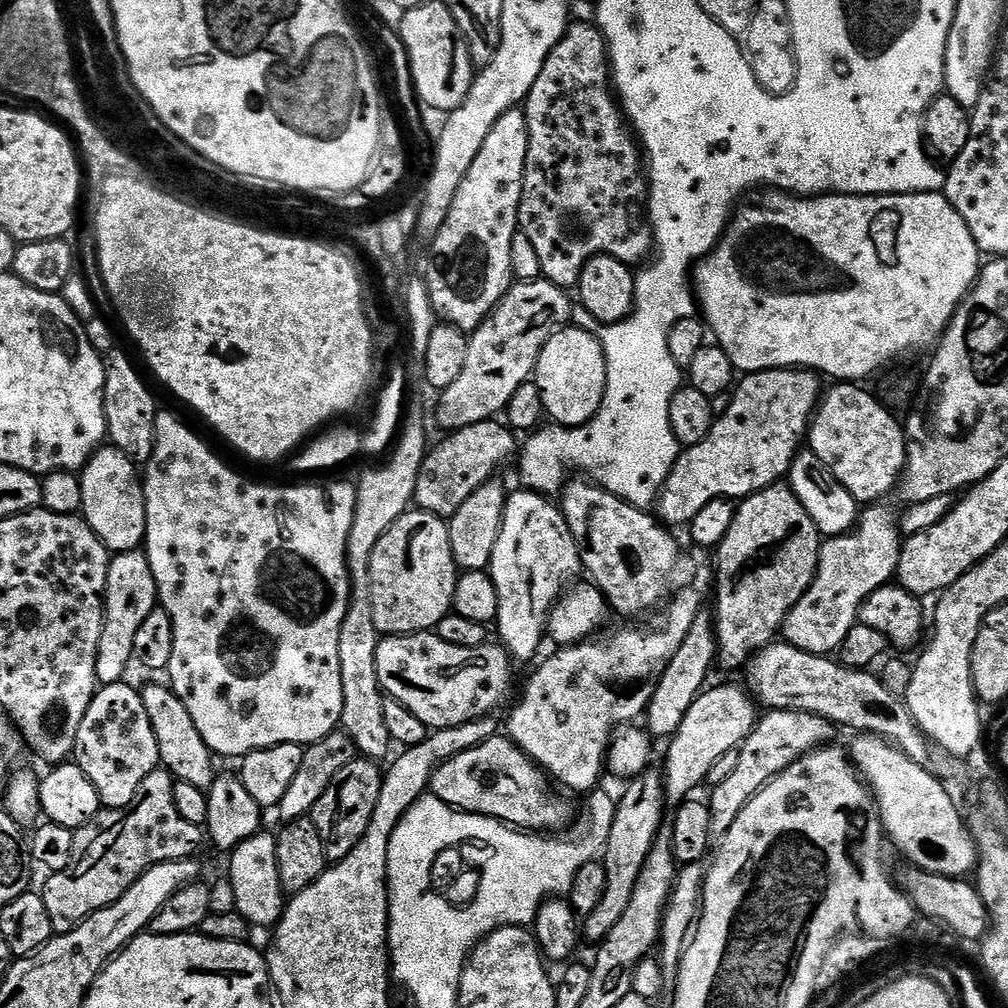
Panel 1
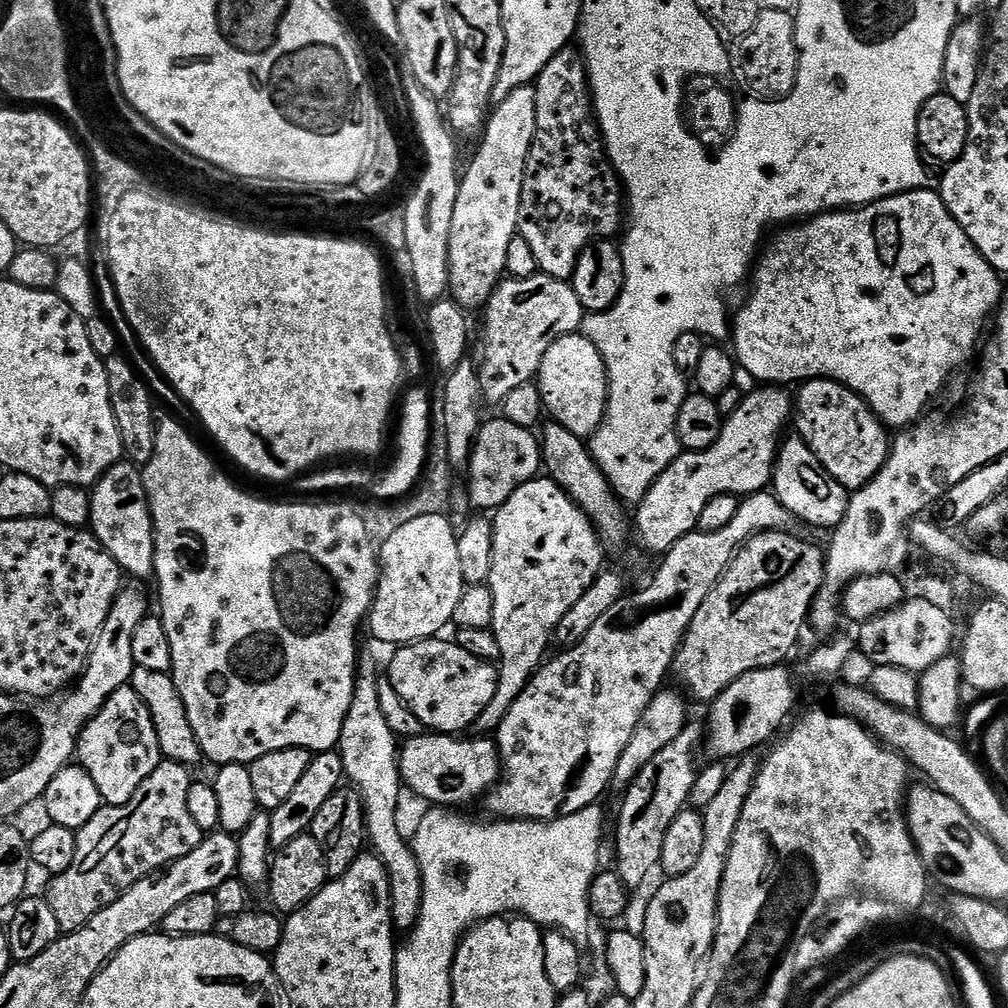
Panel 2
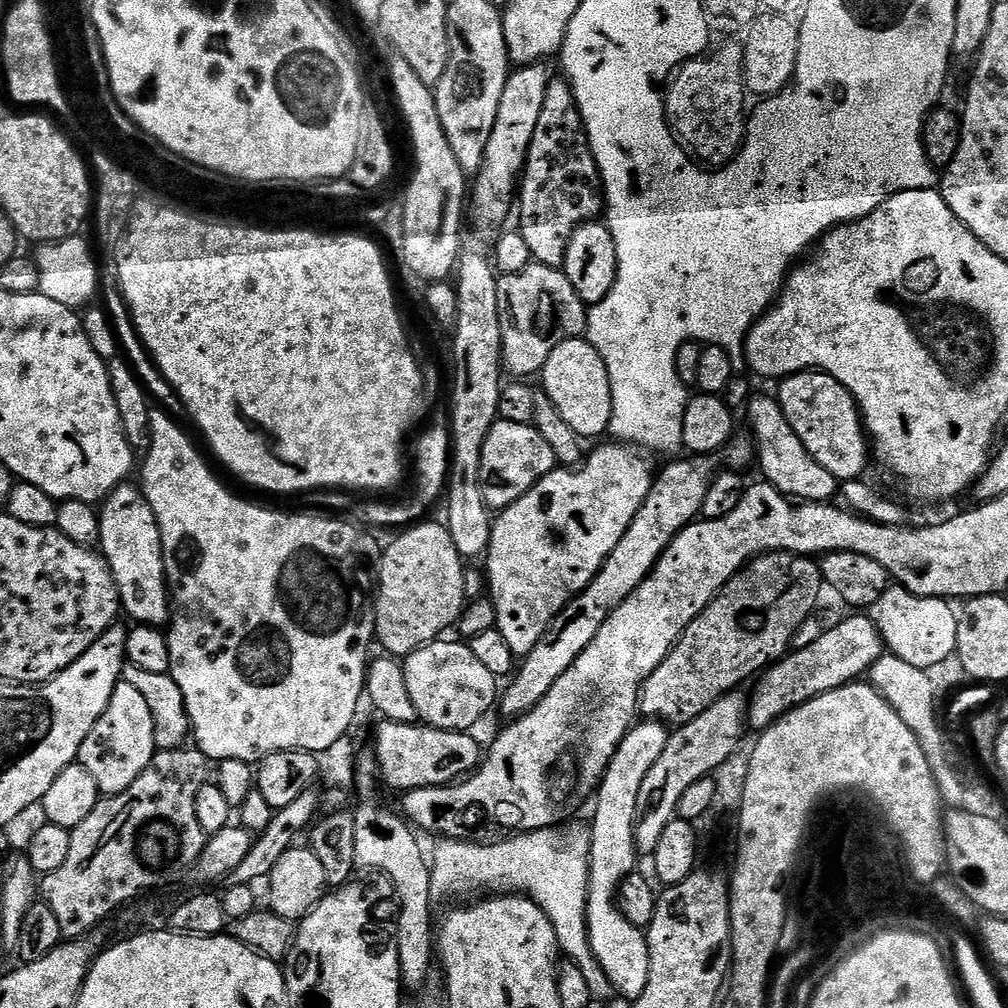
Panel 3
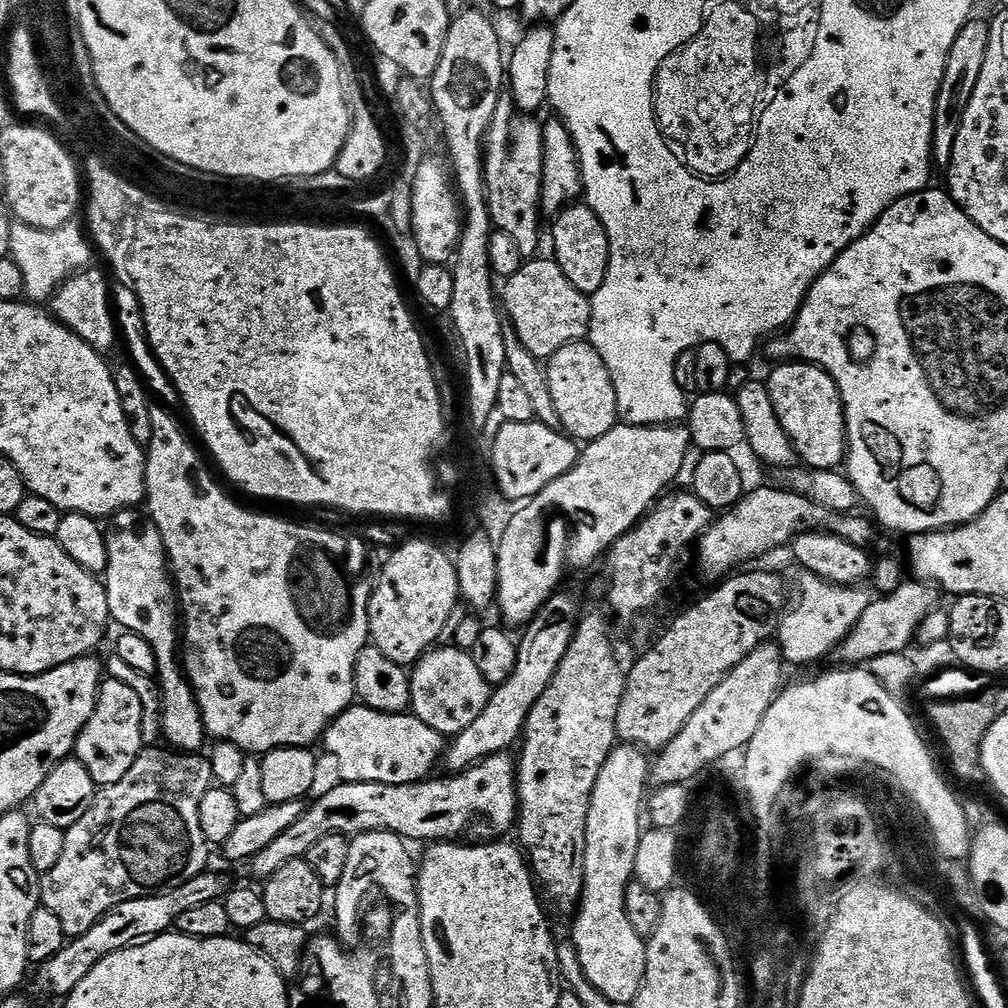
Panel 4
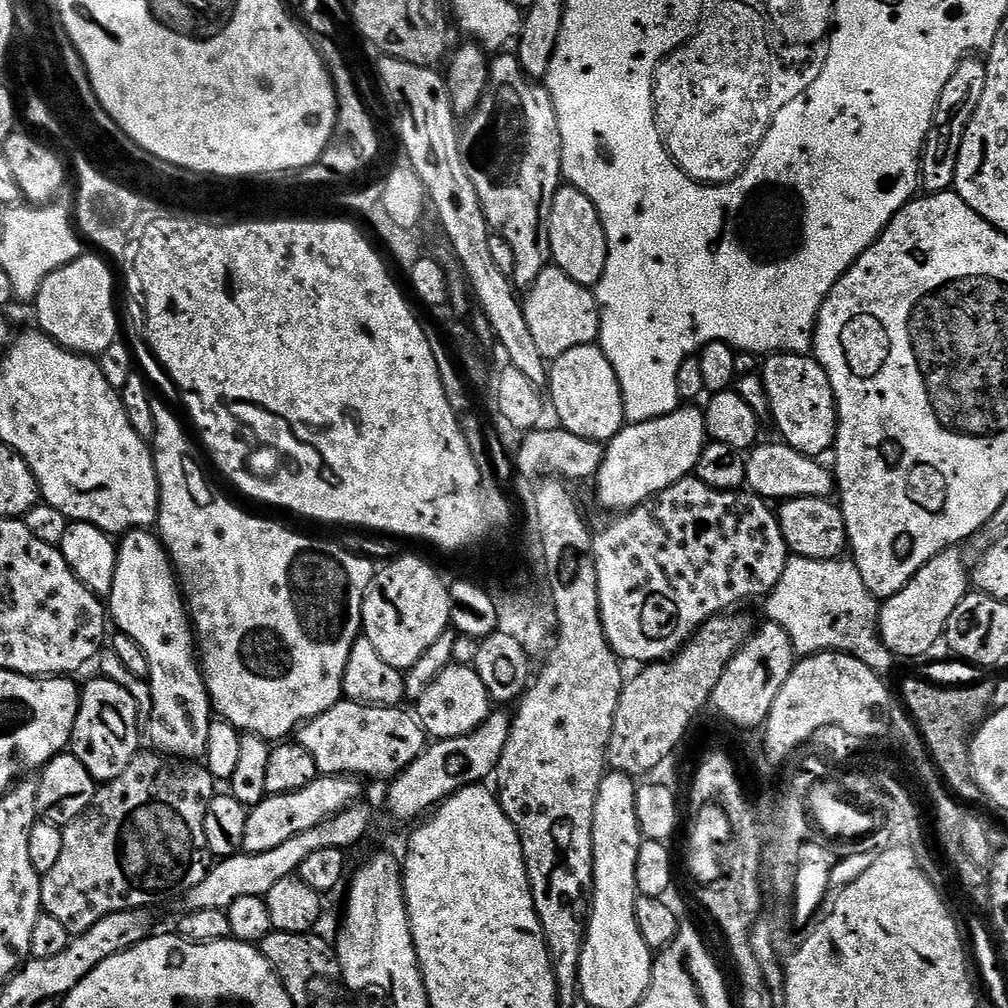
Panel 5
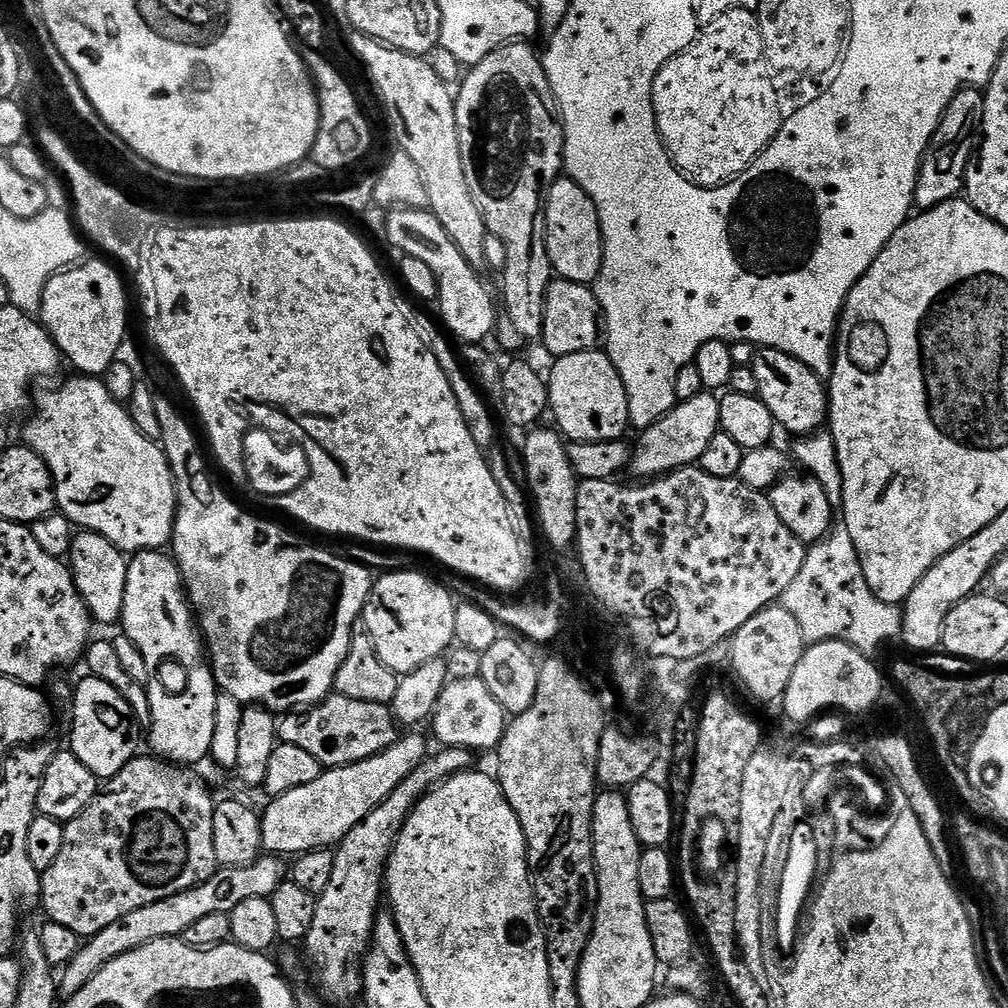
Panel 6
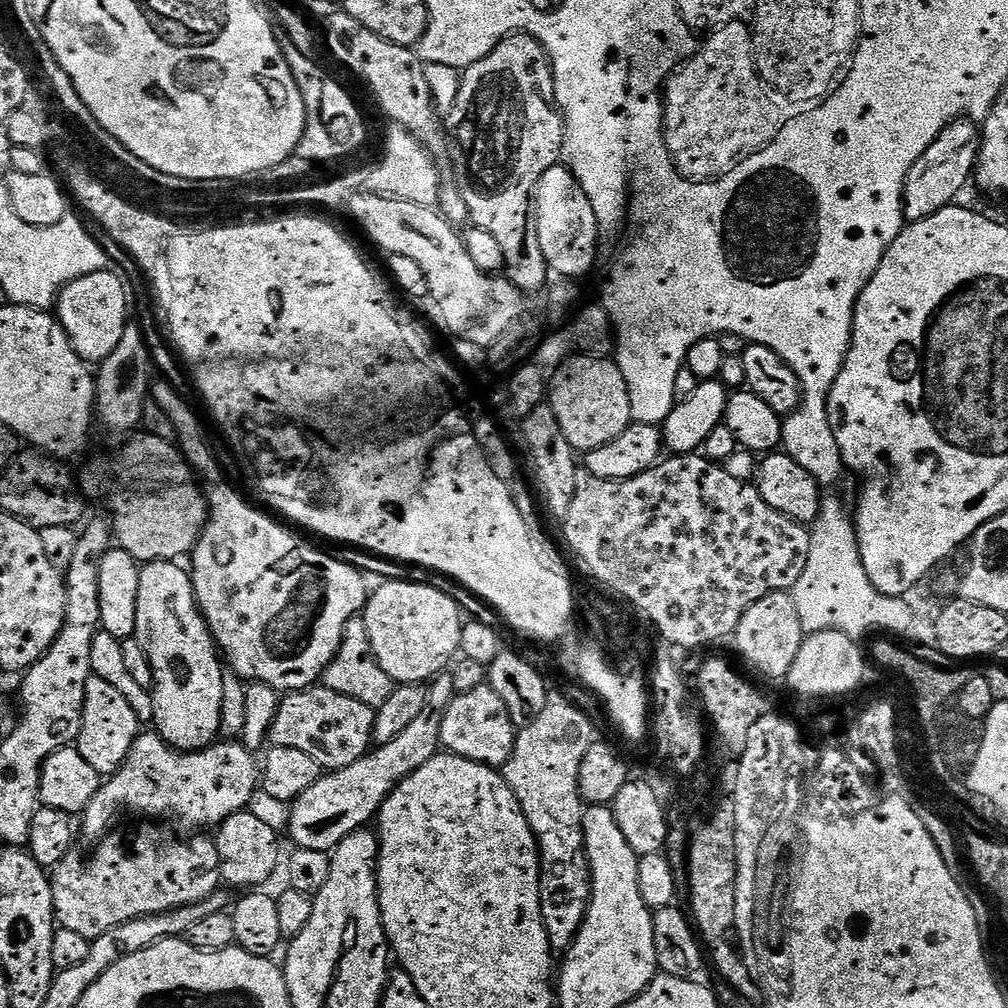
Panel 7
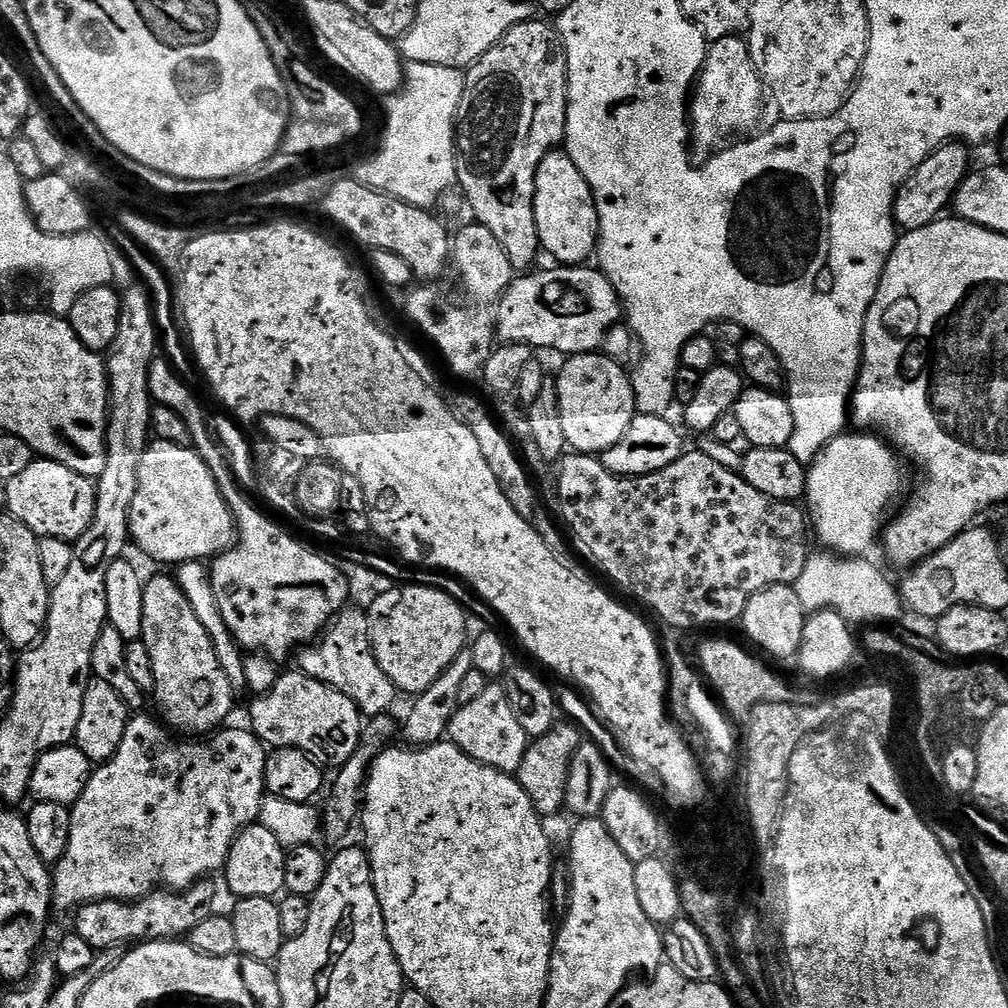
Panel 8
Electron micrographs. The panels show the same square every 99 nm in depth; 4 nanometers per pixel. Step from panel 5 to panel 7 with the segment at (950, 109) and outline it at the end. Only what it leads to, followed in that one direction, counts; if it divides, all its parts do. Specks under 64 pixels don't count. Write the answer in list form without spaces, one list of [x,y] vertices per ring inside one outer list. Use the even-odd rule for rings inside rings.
[[[961,118],[950,122],[938,134],[938,138],[914,162],[910,174],[904,183],[904,219],[911,222],[930,218],[930,214],[938,214],[938,210],[949,207],[952,200],[973,179],[976,161],[980,159],[980,141],[982,128],[975,120]]]

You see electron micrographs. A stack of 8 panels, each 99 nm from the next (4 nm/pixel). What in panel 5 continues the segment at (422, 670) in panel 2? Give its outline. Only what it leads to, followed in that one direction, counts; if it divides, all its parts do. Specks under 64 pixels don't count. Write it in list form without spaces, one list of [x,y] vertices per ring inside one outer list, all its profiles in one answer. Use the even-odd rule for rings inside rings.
[[[455,662],[449,665],[449,668],[442,669],[425,686],[420,696],[420,705],[414,708],[425,733],[436,740],[449,740],[470,734],[484,724],[490,711],[488,691],[486,686],[482,686],[482,678],[478,678],[475,667]]]

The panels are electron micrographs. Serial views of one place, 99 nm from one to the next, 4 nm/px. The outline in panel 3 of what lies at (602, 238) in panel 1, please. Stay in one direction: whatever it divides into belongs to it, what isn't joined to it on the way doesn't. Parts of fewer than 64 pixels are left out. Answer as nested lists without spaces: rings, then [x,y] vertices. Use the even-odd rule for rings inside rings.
[[[563,78],[549,79],[546,102],[542,102],[542,114],[538,114],[538,126],[534,126],[528,161],[518,184],[518,230],[522,238],[526,238],[535,263],[563,269],[564,255],[574,230],[593,223],[599,217],[596,215],[605,211],[599,174],[596,160],[588,149],[588,135],[584,132],[572,88]]]

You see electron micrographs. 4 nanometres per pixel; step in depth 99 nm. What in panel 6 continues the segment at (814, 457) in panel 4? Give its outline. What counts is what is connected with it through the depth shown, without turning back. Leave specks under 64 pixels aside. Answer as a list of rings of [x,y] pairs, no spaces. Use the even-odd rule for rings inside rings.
[[[757,348],[752,365],[754,378],[758,381],[756,395],[766,402],[770,414],[774,414],[777,425],[784,428],[792,438],[813,435],[825,427],[824,419],[829,419],[830,405],[825,381],[806,362],[798,362],[790,354],[773,348]]]

